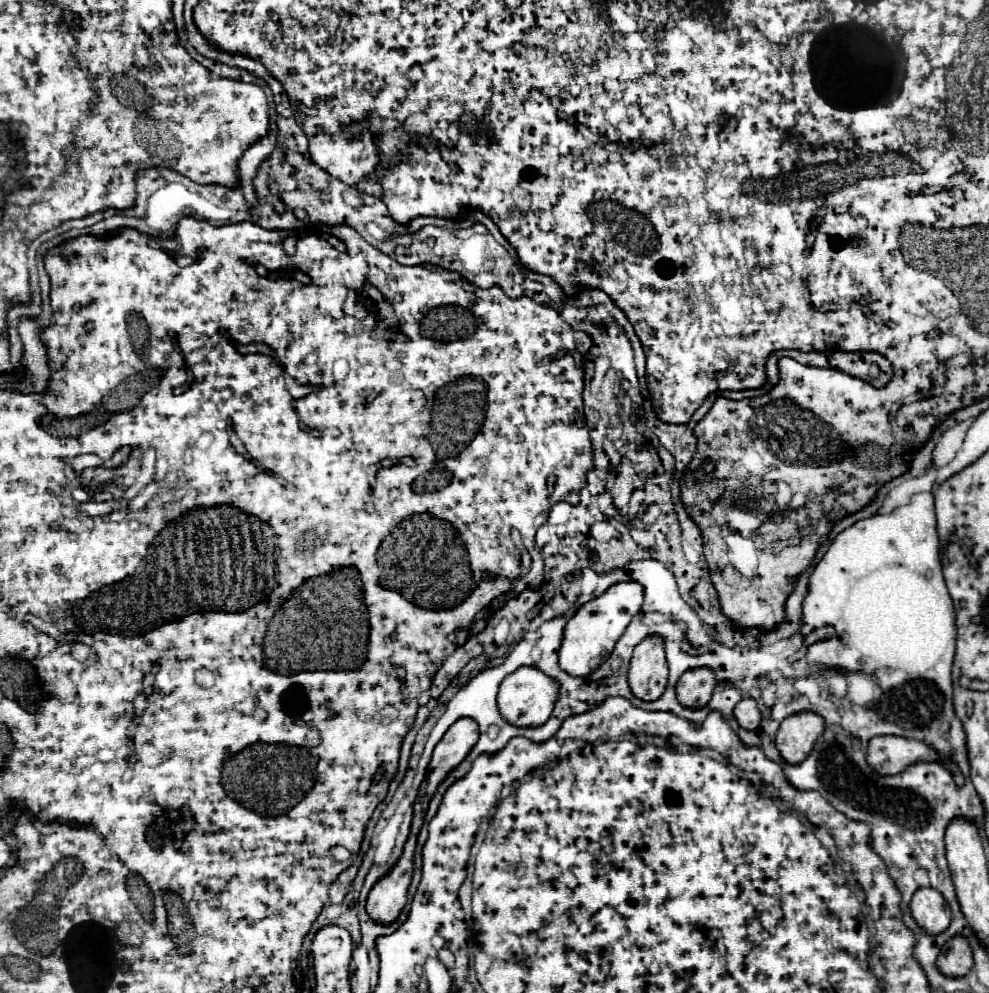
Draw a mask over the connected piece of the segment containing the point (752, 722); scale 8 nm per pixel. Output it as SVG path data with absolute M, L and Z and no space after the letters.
M743 698L735 706L735 718L737 718L741 728L755 730L759 726L759 722L761 722L761 712L757 708L757 702L753 698Z

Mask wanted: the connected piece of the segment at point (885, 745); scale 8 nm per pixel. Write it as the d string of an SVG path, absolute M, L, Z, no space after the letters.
M875 736L867 746L867 762L879 774L899 774L913 762L935 762L938 753L925 742L901 736Z

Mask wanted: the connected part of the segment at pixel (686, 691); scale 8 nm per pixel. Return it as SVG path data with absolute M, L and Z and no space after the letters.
M705 666L697 670L687 670L677 682L677 698L681 700L683 706L701 708L711 700L715 686L717 686L717 680L713 670Z

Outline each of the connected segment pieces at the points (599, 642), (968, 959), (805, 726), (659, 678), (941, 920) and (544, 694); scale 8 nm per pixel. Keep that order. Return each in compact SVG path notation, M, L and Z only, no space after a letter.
M619 582L609 586L601 596L583 604L567 622L561 650L559 650L559 666L571 676L587 676L591 674L603 660L605 654L611 654L617 640L629 626L629 622L639 614L643 604L643 586L639 582Z
M953 936L941 950L937 966L945 976L965 976L973 966L973 952L965 936Z
M797 712L787 716L777 732L777 750L789 764L801 764L823 734L825 720L815 712Z
M651 634L633 650L629 666L629 686L641 700L657 700L667 686L667 660L663 638Z
M931 886L919 888L911 900L911 914L915 922L929 934L943 932L951 922L951 910L941 892Z
M521 666L519 670L511 672L501 688L499 688L499 696L497 696L497 704L499 710L503 714L503 718L515 726L541 726L549 720L553 706L559 698L559 682L551 676L547 676L543 670L537 670L537 666Z

